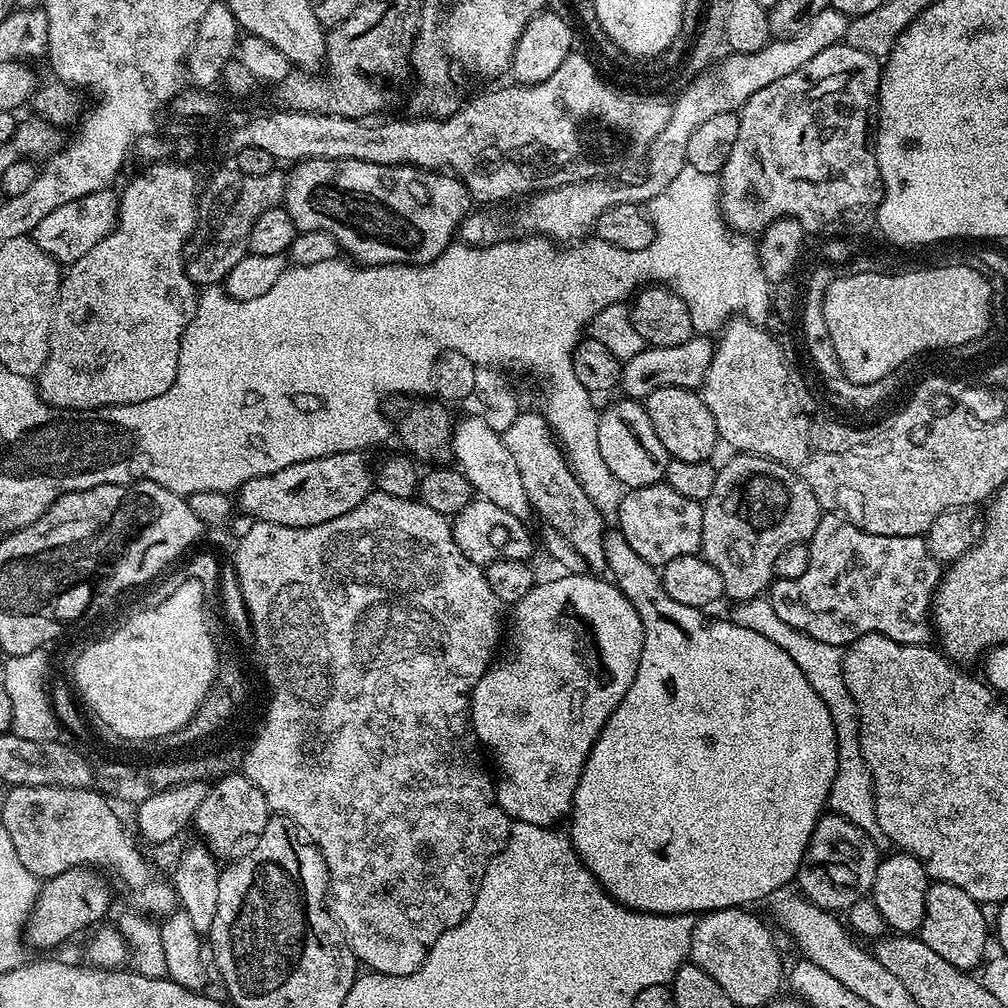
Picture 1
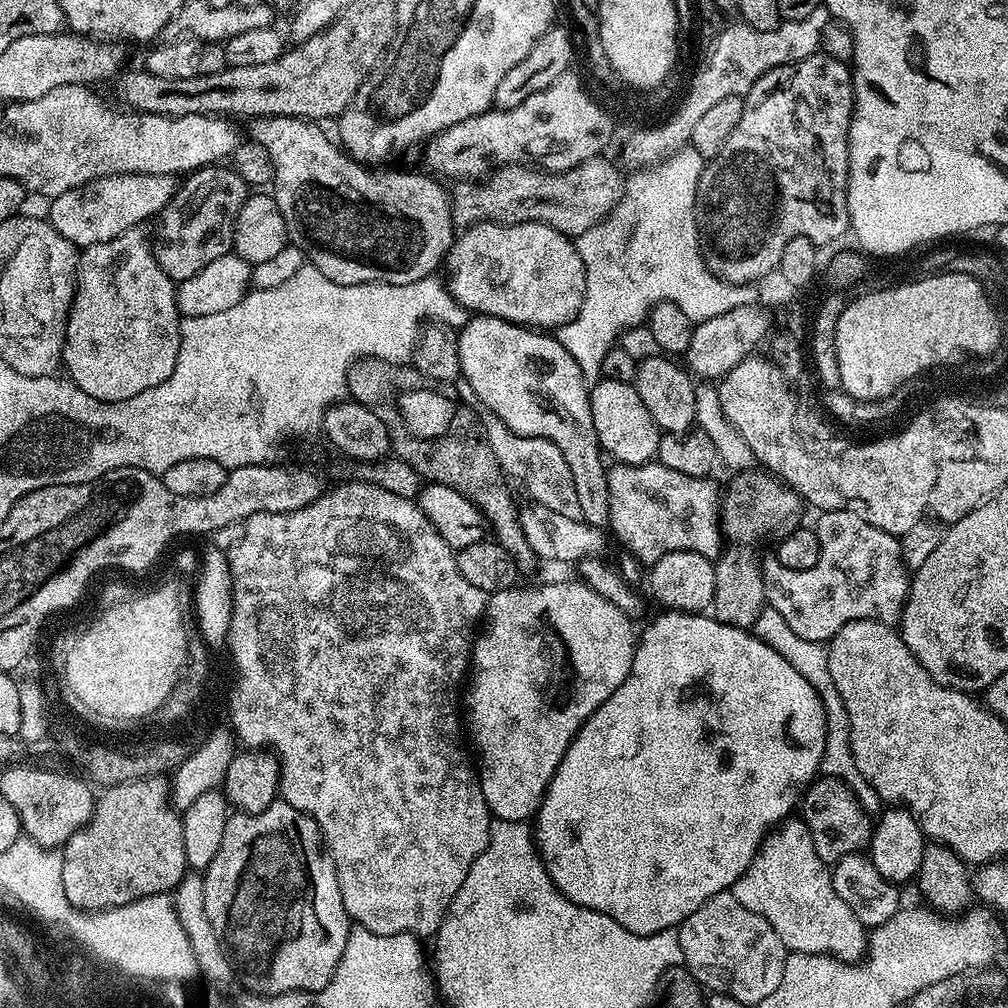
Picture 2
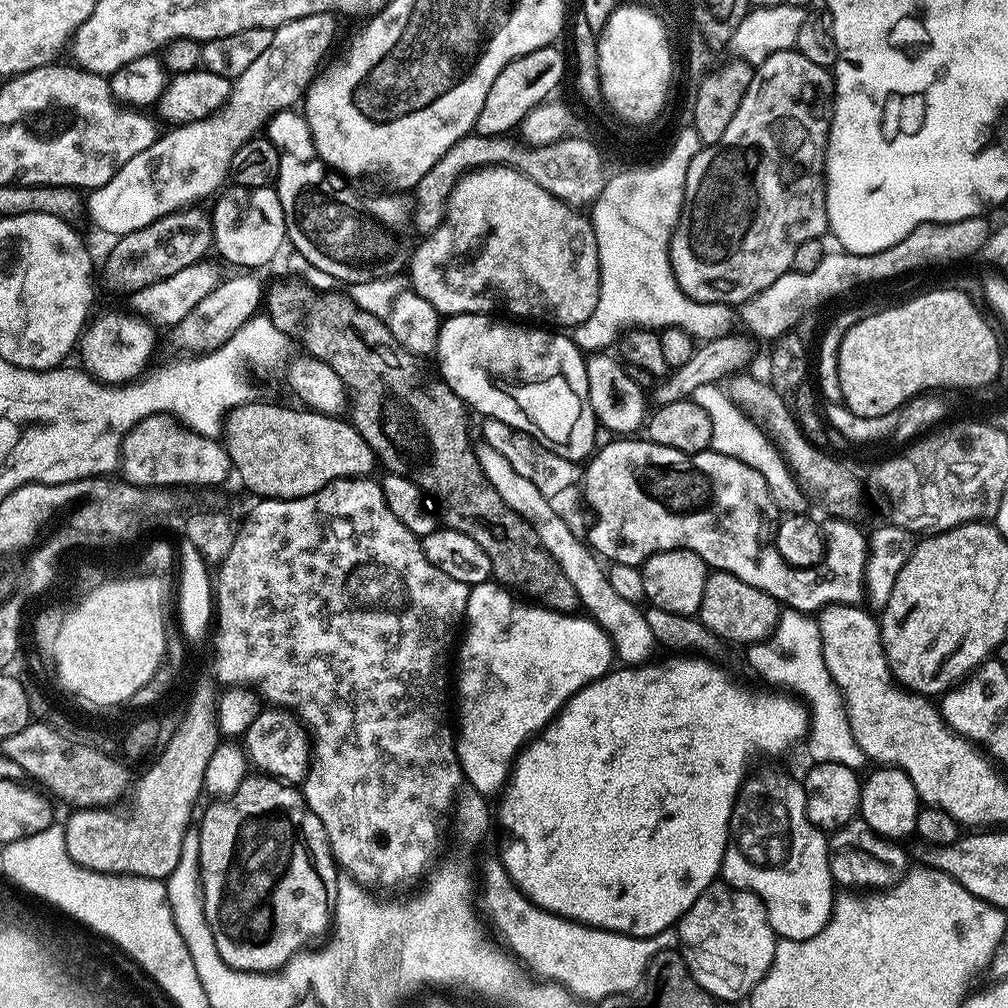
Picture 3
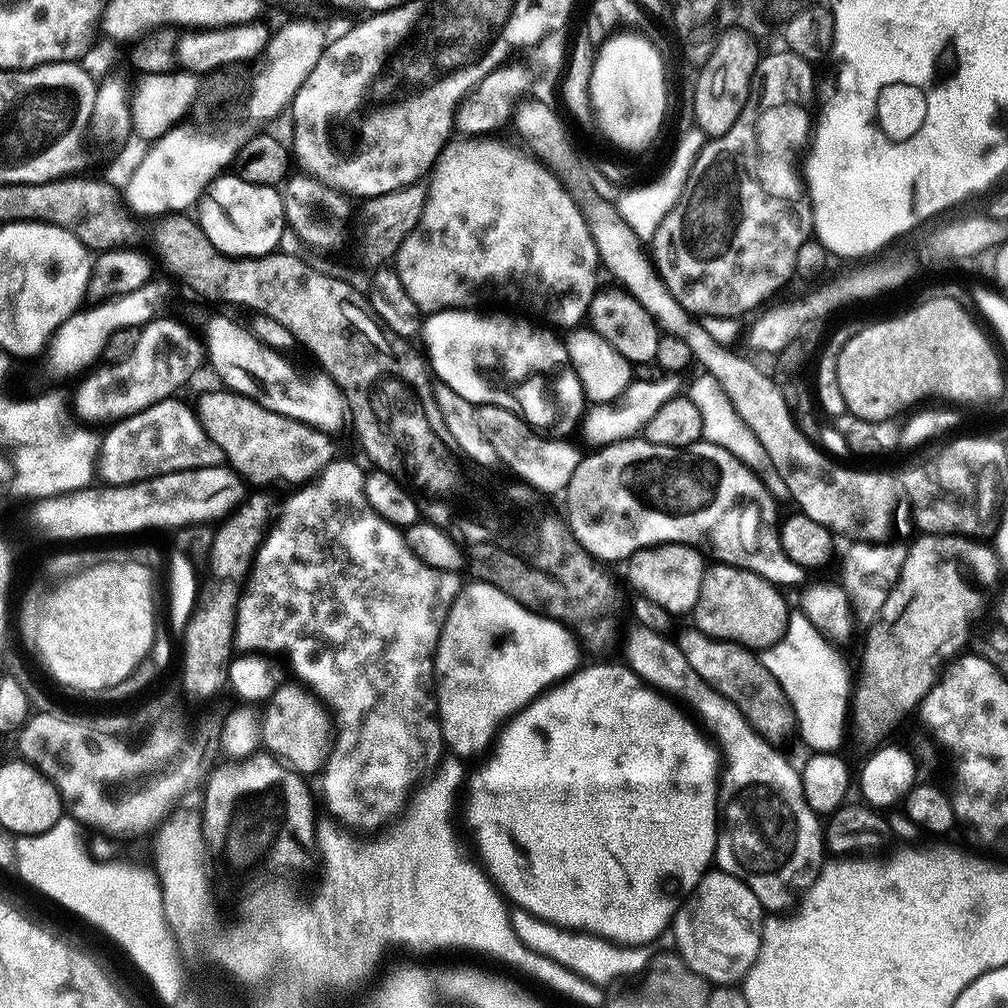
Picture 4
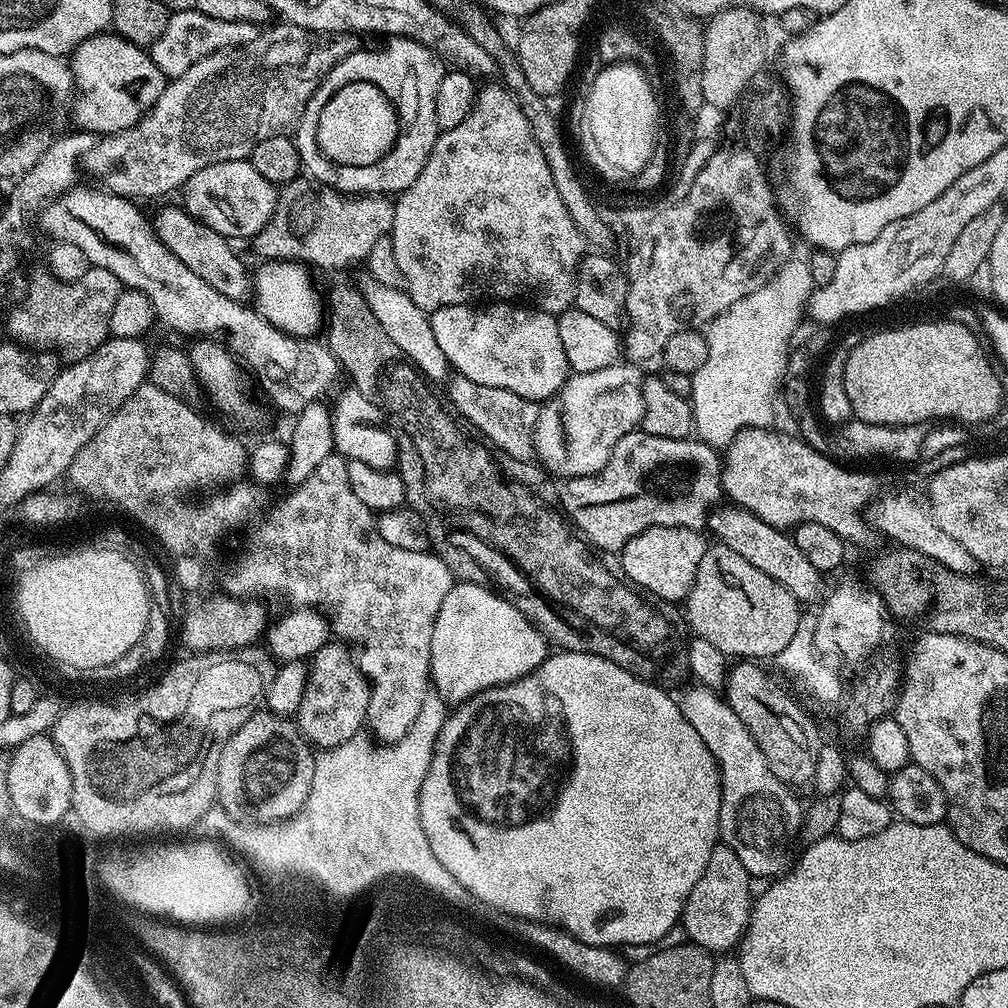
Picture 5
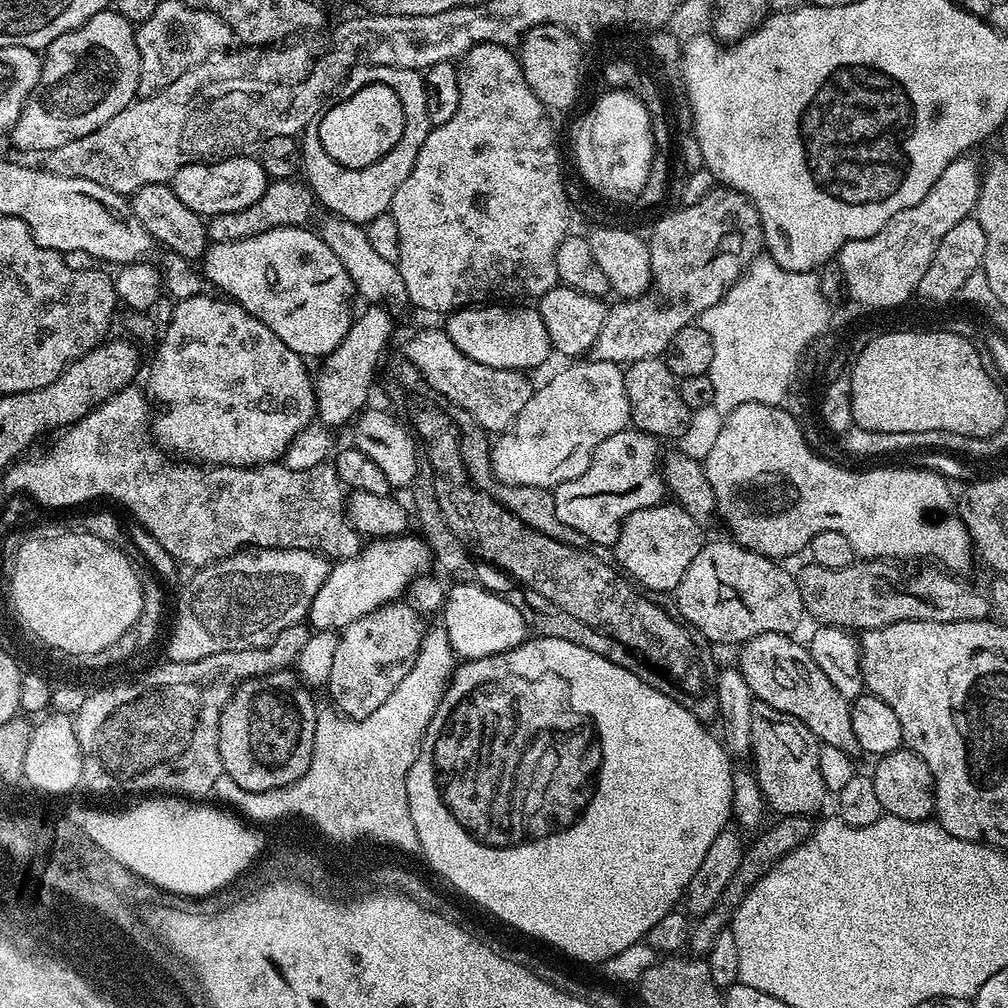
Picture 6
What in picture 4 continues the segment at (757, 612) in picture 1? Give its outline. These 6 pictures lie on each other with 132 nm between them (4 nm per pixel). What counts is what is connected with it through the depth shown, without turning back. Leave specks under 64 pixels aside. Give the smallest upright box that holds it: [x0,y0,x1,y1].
[759,610,853,752]

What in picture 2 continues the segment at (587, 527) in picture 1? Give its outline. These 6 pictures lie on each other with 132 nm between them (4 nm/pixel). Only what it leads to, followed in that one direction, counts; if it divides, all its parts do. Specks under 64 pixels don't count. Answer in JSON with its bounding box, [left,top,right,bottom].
[483,415,584,521]

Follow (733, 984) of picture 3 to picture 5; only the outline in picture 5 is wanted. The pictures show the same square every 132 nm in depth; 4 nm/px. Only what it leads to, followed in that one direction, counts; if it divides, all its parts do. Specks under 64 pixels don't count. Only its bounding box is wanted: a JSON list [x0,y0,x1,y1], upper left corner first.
[682,843,754,953]

